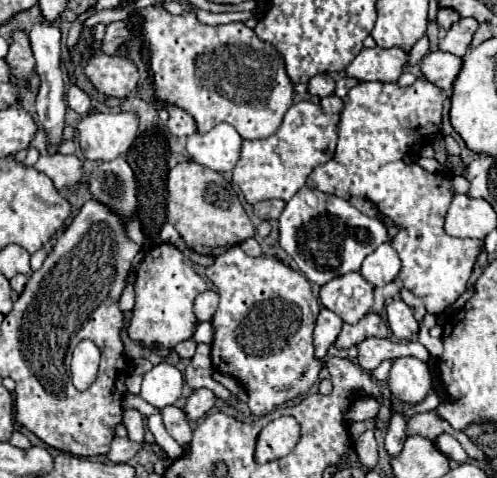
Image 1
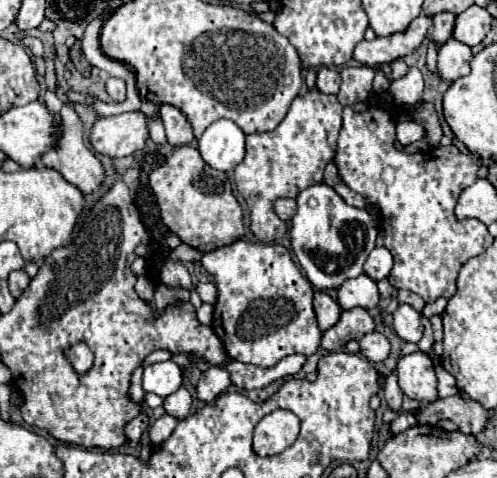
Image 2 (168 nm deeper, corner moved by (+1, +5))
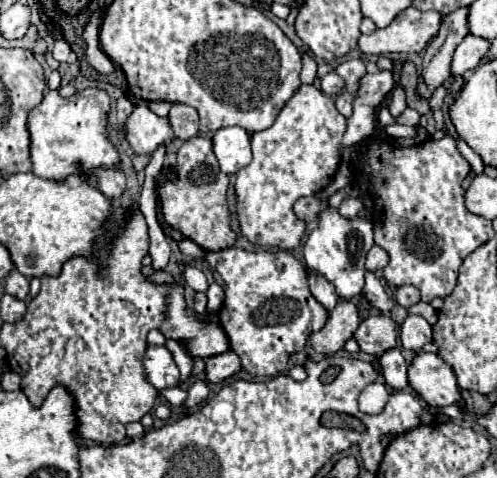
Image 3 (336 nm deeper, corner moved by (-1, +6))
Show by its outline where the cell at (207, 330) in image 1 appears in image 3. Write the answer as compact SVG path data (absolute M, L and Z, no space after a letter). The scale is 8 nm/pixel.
M211 283L209 289L207 289L207 297L209 297L207 311L209 309L219 309L223 305L223 287L217 285L217 283Z

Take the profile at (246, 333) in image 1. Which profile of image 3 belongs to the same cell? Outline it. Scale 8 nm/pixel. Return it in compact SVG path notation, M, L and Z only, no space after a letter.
M225 249L207 253L205 261L225 281L225 301L219 311L219 321L229 339L229 347L239 355L243 369L255 377L273 377L285 371L289 355L301 351L307 343L309 333L319 331L329 317L327 309L309 291L305 267L289 251L249 253L243 249Z

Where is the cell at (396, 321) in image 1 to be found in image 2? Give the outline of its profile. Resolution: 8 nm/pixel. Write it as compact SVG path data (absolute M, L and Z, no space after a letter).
M399 304L399 308L393 312L393 330L405 342L415 342L417 344L421 340L421 336L423 336L421 314L415 312L407 304Z

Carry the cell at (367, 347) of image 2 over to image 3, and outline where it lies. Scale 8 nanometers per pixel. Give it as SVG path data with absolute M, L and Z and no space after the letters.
M371 315L363 319L353 333L359 349L369 355L381 355L385 349L393 349L397 343L397 323L387 315Z

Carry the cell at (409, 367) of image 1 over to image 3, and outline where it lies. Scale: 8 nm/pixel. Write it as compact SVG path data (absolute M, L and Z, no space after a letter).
M417 353L409 365L409 385L429 407L447 407L463 401L455 371L435 353Z

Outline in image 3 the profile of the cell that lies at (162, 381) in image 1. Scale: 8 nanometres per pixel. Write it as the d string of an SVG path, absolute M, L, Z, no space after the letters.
M165 345L147 347L145 369L147 369L147 379L159 391L179 385L179 369L173 361L173 353Z

